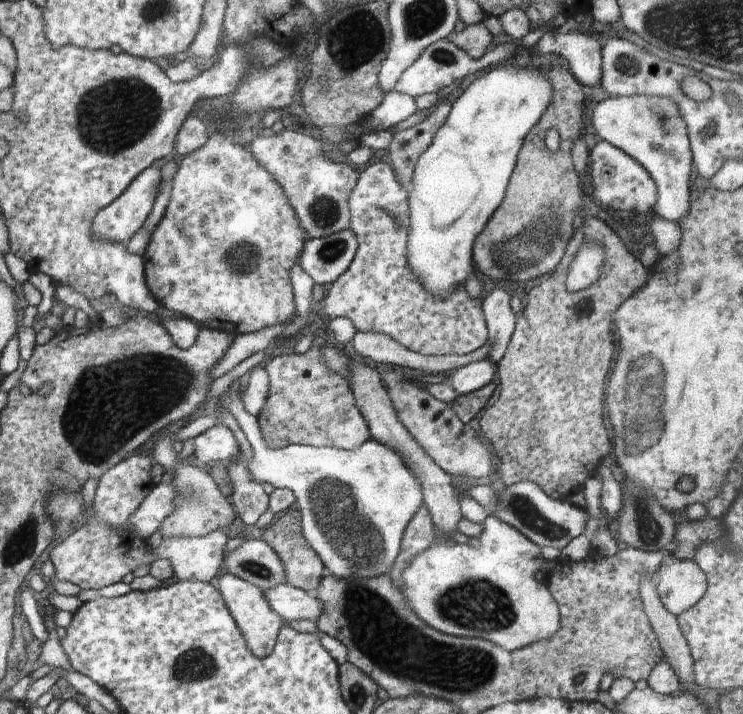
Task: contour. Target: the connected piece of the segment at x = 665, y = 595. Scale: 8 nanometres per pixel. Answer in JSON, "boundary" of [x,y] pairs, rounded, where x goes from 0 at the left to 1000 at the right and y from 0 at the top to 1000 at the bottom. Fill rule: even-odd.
{"boundary":[[[934,784],[894,787],[883,803],[883,817],[891,846],[910,864],[931,852],[952,825],[950,805]]]}

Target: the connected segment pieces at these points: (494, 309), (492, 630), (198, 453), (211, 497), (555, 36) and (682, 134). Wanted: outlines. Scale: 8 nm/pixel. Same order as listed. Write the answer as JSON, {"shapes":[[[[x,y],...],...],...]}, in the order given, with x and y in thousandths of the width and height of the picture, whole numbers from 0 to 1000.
{"shapes":[[[[666,403],[659,412],[654,412],[649,420],[649,437],[651,437],[651,445],[654,445],[654,459],[657,459],[657,478],[661,480],[659,490],[657,490],[657,504],[661,504],[665,510],[678,499],[693,461],[696,440],[686,430],[686,419],[688,415],[680,406]]],[[[654,724],[649,737],[643,768],[588,755],[579,768],[557,780],[552,793],[541,801],[542,831],[555,857],[590,885],[657,896],[684,913],[740,896],[754,880],[755,863],[739,824],[721,812],[721,801],[729,797],[734,784],[727,775],[728,765],[721,765],[690,737],[668,724]]],[[[300,594],[288,595],[260,615],[260,636],[269,648],[310,647],[324,637],[315,608]]],[[[219,612],[203,634],[221,662],[233,662],[231,678],[237,681],[237,711],[229,723],[223,723],[223,728],[219,728],[213,739],[218,756],[221,754],[266,754],[292,742],[306,744],[319,720],[314,707],[296,690],[277,655],[271,658],[266,654],[248,650],[238,641],[238,633],[229,613]]],[[[735,43],[717,67],[721,77],[736,74],[759,81],[766,99],[781,118],[809,119],[810,74],[805,53],[794,46]]],[[[828,134],[802,146],[797,175],[803,195],[818,199],[853,221],[878,246],[884,263],[879,297],[904,311],[929,300],[929,244],[931,211],[921,165],[907,140],[896,134]]]]}

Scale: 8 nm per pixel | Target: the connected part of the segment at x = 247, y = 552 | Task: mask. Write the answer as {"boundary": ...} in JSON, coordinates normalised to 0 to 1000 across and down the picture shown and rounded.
{"boundary":[[[347,748],[331,754],[328,762],[306,775],[301,801],[346,821],[355,829],[374,818],[385,818],[385,798],[373,773]]]}

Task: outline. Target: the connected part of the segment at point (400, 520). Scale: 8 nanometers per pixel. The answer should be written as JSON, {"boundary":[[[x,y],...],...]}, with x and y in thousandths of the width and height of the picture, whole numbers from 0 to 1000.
{"boundary":[[[324,536],[319,543],[312,541],[310,549],[299,557],[299,574],[315,583],[336,619],[339,641],[332,646],[336,667],[353,679],[366,678],[370,685],[382,683],[397,692],[397,710],[406,724],[406,748],[415,765],[433,783],[437,801],[452,807],[455,812],[470,811],[471,805],[506,810],[522,804],[538,773],[542,745],[550,728],[571,706],[568,678],[563,667],[546,653],[546,644],[541,644],[541,639],[530,627],[522,627],[520,622],[511,622],[501,613],[476,630],[394,622],[382,627],[366,627],[353,611],[346,583],[339,583],[328,571],[324,550]]]}

